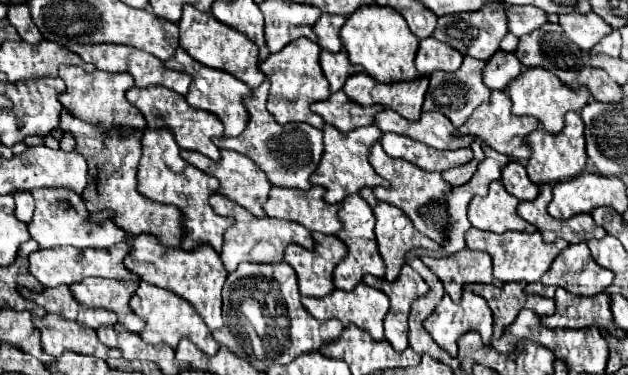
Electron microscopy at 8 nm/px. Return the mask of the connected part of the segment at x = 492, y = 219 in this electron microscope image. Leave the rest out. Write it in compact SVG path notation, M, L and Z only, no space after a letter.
M500 181L490 183L490 191L486 197L474 197L468 207L468 219L472 227L490 231L490 233L536 233L536 227L518 217L516 207L518 199L514 199Z

